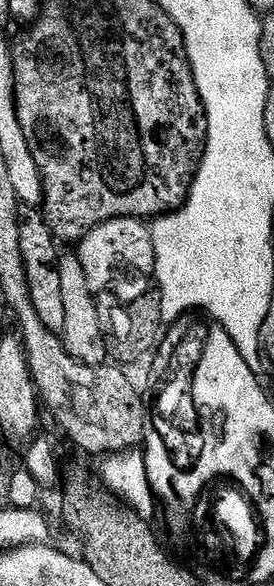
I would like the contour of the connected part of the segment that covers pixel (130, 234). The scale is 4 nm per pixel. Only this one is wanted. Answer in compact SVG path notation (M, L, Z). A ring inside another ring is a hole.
M117 216L115 220L96 226L82 237L76 255L80 258L80 266L84 266L84 278L88 278L88 286L96 294L113 290L121 295L123 301L129 302L151 291L155 283L154 233L147 221L137 220L134 216Z

